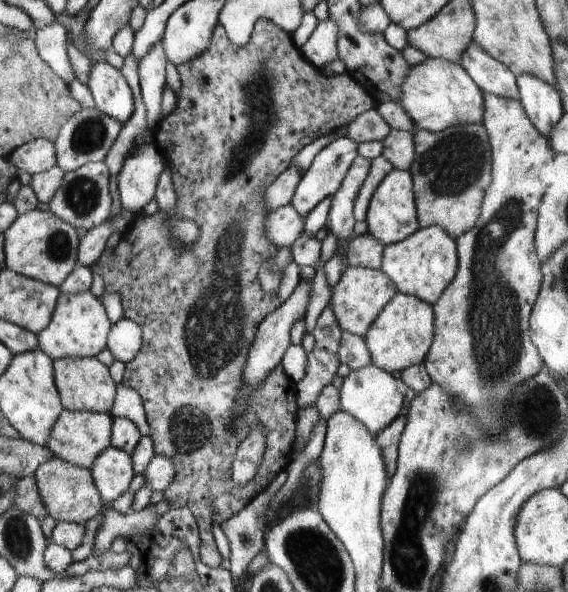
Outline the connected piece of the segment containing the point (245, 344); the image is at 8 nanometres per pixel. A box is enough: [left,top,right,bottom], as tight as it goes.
[91,18,375,568]

